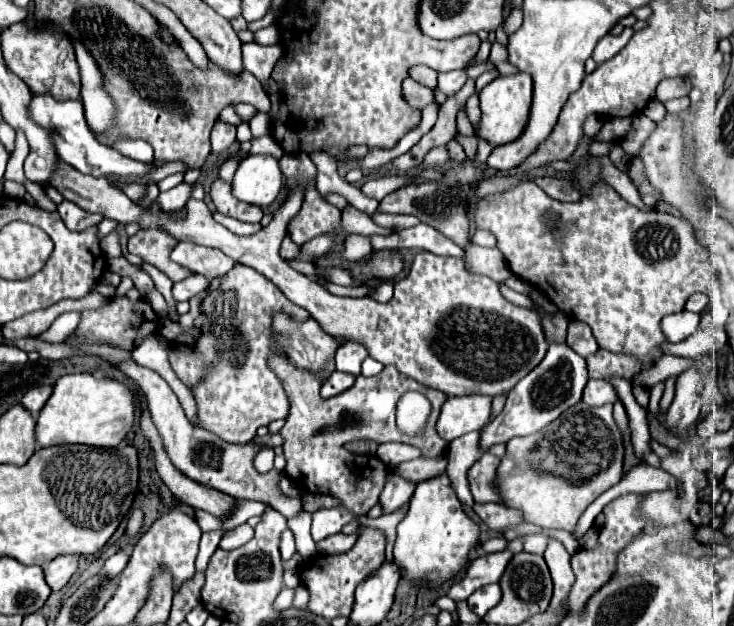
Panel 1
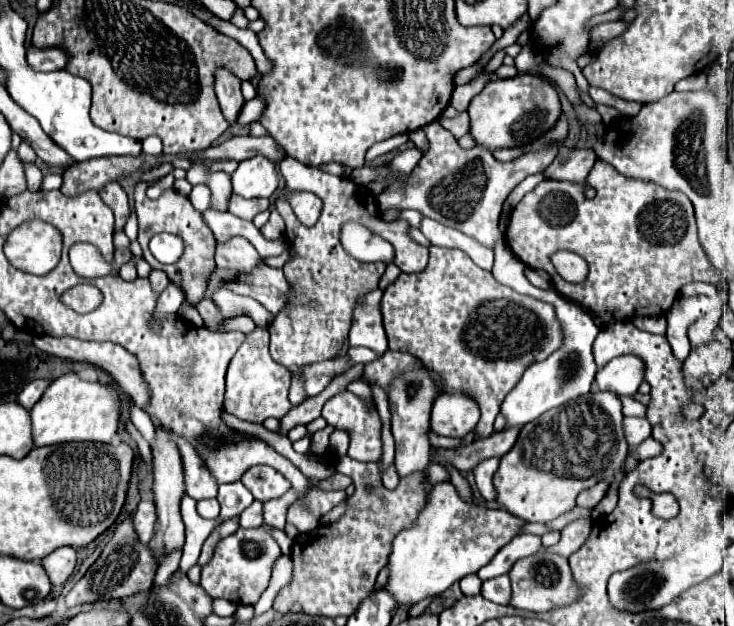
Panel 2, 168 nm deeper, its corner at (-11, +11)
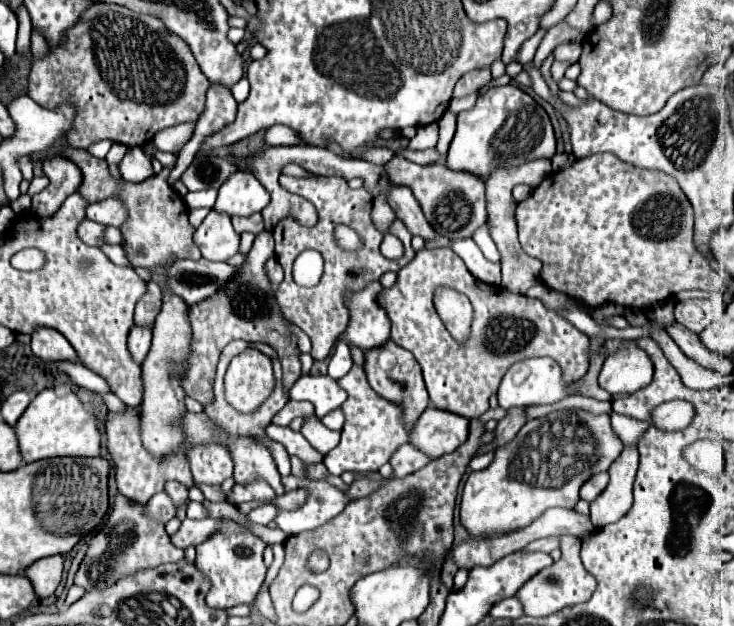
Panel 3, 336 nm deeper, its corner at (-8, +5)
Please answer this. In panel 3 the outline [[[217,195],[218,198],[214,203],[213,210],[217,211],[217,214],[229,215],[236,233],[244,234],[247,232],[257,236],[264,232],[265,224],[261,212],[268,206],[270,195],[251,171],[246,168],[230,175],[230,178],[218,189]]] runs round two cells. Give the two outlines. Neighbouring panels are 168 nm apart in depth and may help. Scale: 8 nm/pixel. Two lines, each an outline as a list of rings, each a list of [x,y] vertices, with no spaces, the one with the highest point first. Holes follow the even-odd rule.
[[[247,168],[230,175],[218,189],[217,195],[213,210],[217,214],[229,215],[229,218],[248,217],[262,212],[270,202],[265,187]]]
[[[261,212],[249,215],[248,217],[235,216],[235,218],[231,218],[231,223],[238,234],[244,234],[244,232],[247,232],[253,233],[254,236],[257,236],[265,230],[265,224]]]

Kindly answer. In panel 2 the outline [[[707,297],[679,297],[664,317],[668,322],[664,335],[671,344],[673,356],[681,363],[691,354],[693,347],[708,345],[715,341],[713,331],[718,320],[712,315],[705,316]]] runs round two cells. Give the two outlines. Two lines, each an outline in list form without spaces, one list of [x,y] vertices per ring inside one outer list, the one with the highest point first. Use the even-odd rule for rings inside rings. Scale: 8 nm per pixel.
[[[685,296],[676,299],[665,314],[668,327],[664,336],[668,344],[671,344],[676,361],[684,363],[691,354],[693,347],[689,341],[689,328],[705,316],[705,311],[707,311],[707,297]]]
[[[707,315],[698,319],[696,324],[689,328],[688,332],[689,341],[692,347],[708,345],[708,343],[715,341],[713,331],[717,328],[717,323],[717,318],[712,315]]]

